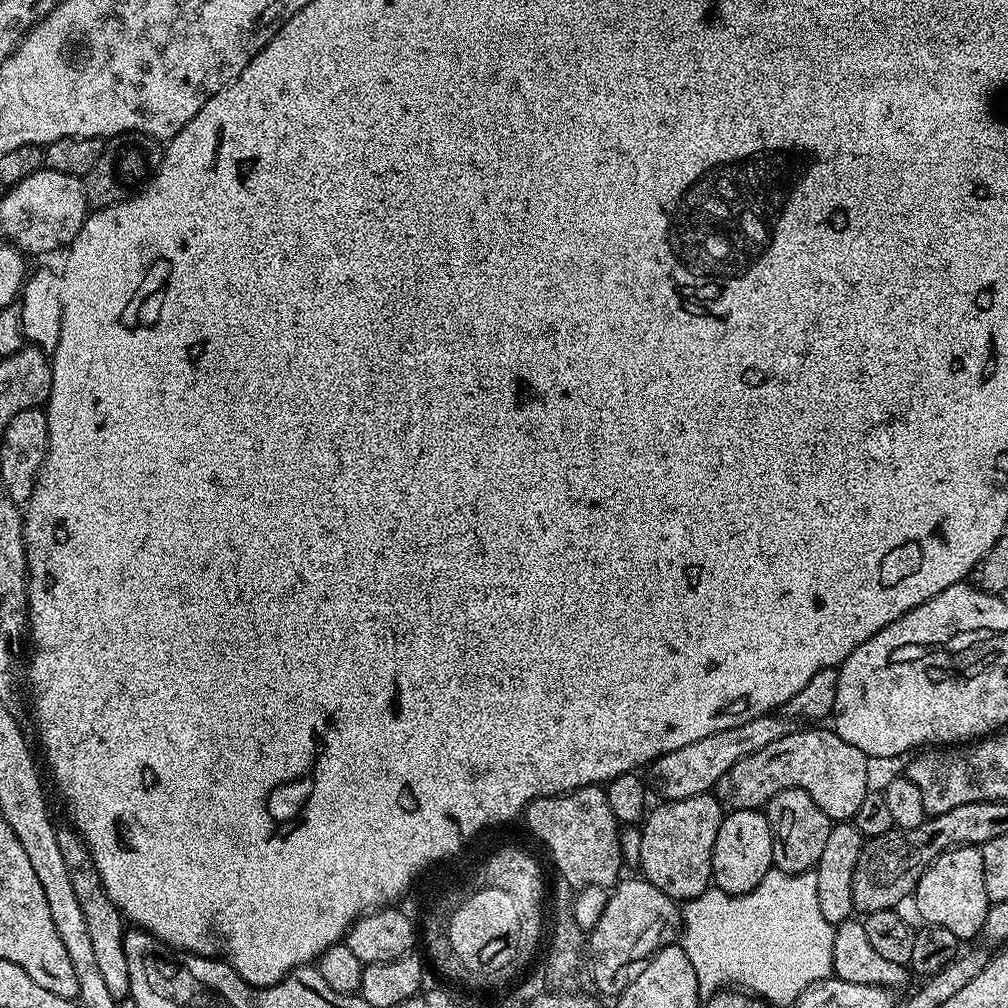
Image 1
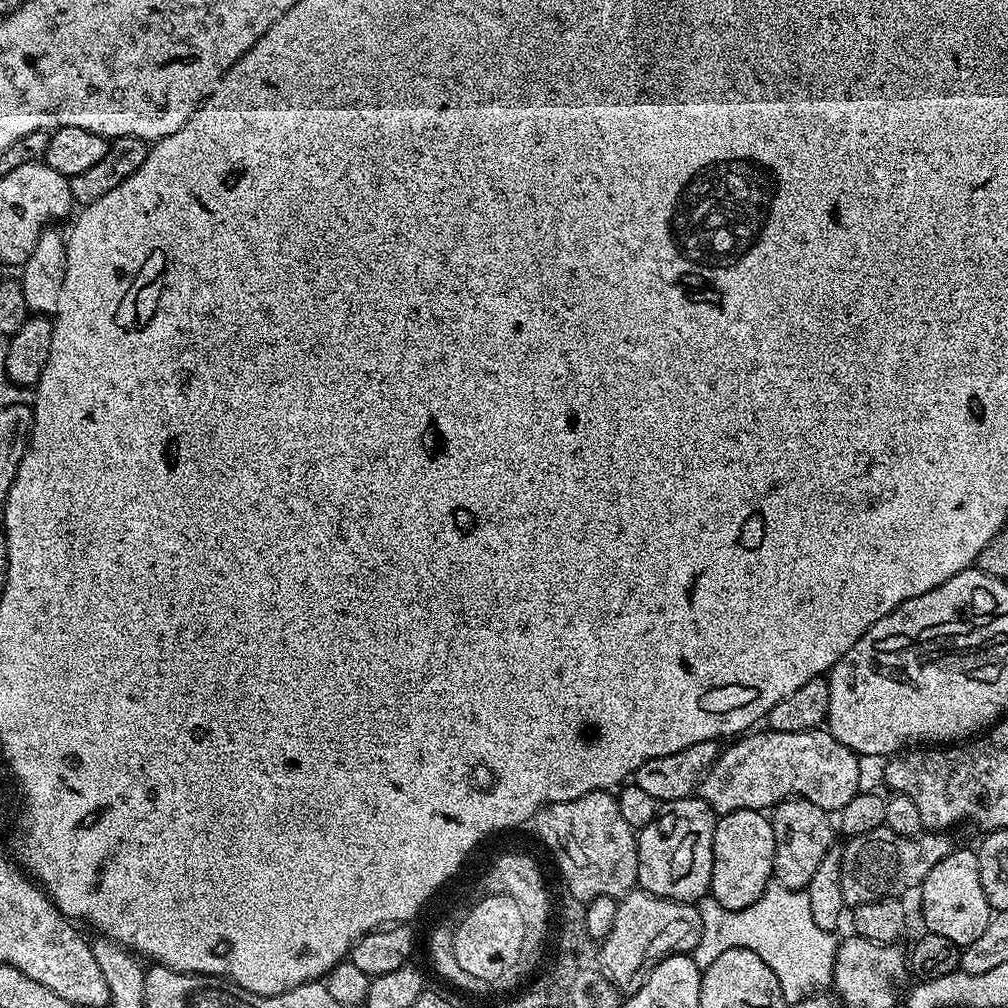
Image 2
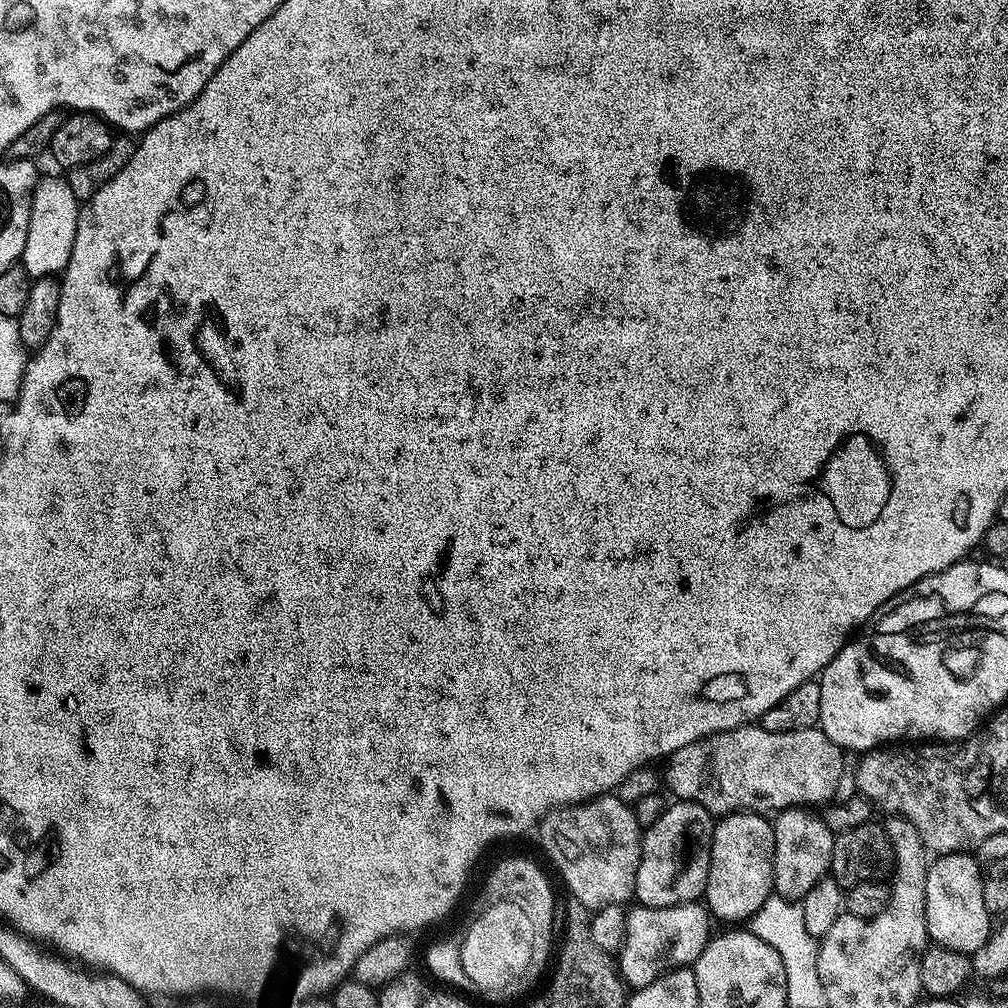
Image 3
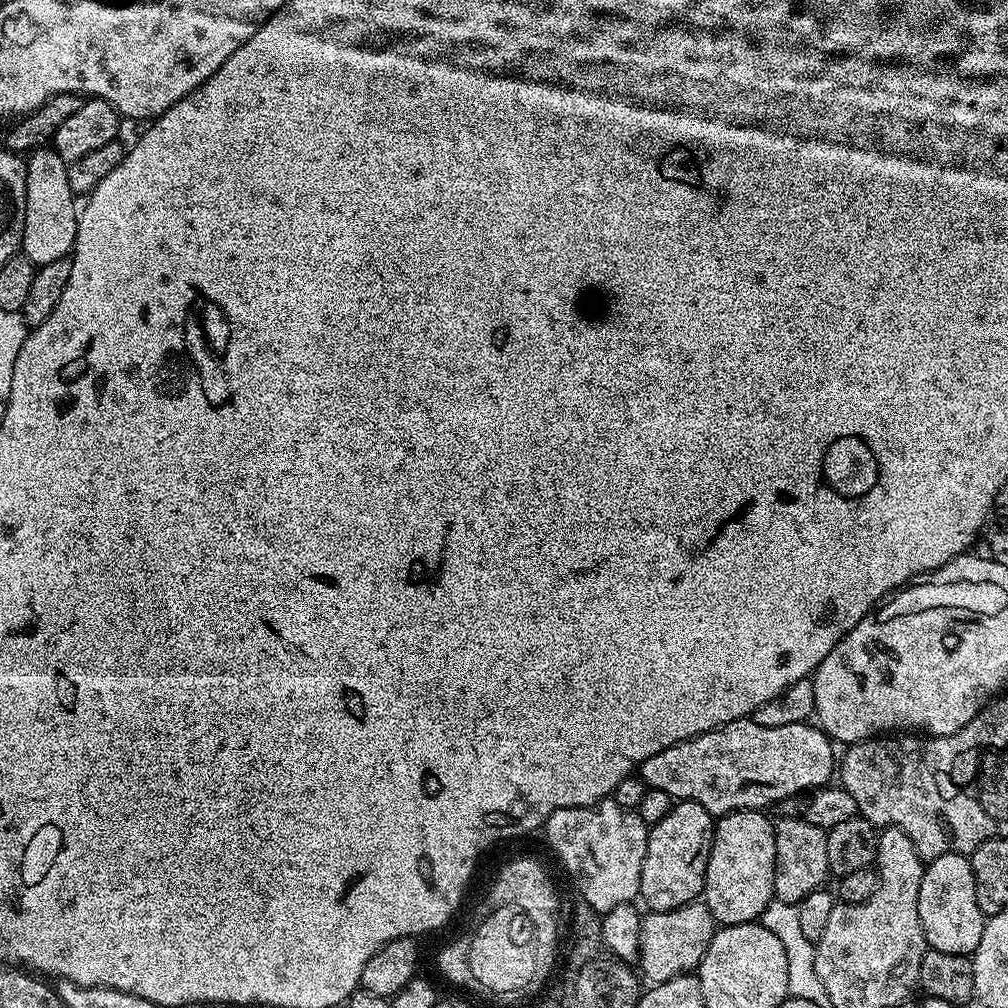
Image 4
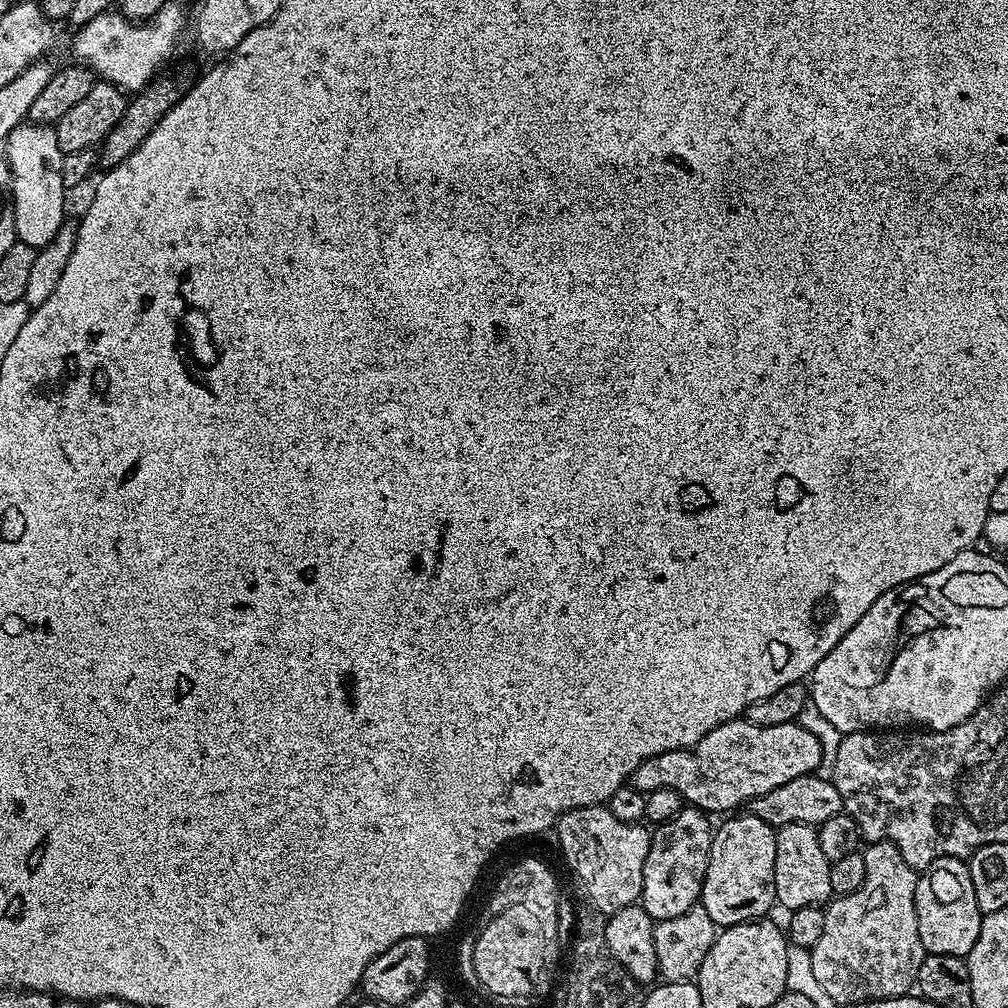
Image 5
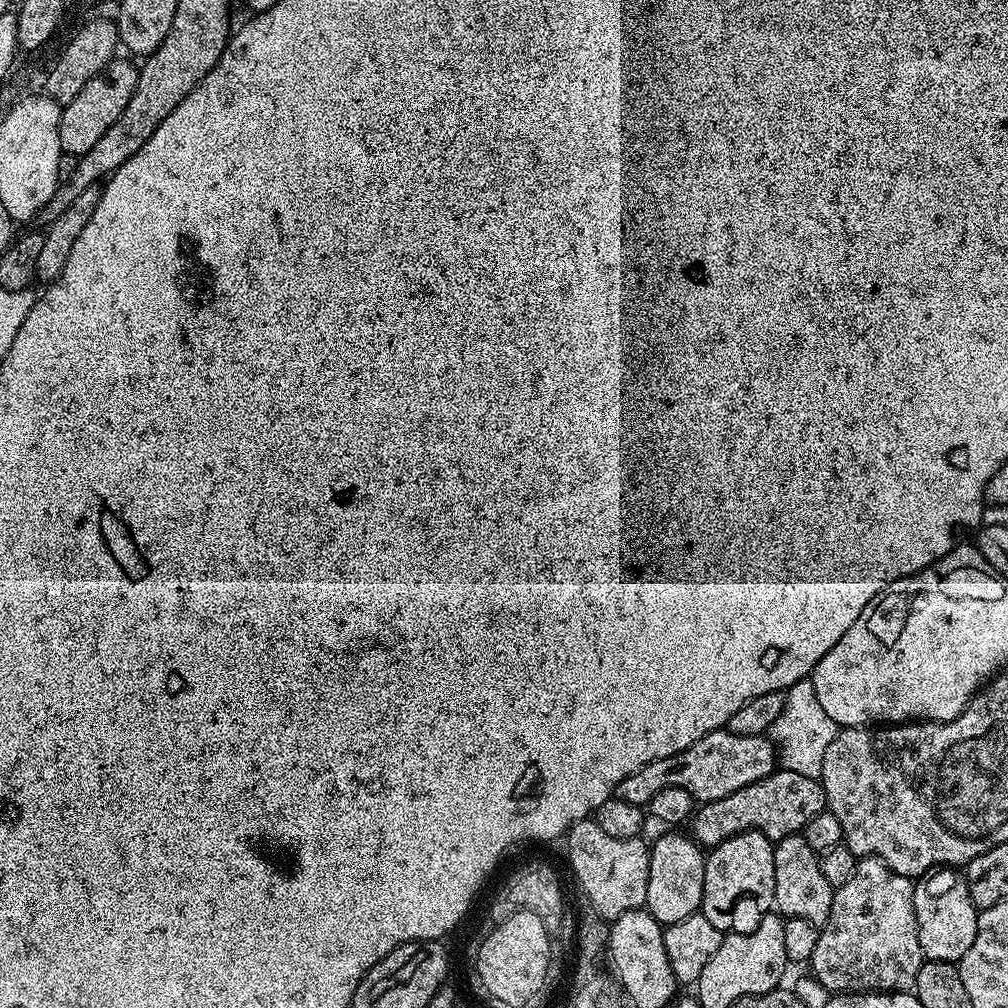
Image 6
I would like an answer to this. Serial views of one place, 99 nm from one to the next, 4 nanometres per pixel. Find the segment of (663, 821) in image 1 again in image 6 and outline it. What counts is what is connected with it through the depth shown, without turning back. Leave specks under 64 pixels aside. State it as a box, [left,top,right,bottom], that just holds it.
[646,830,706,926]

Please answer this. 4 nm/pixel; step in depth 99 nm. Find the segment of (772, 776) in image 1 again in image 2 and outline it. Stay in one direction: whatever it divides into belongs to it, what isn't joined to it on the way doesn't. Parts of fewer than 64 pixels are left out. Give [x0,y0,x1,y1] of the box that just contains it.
[699,730,861,816]

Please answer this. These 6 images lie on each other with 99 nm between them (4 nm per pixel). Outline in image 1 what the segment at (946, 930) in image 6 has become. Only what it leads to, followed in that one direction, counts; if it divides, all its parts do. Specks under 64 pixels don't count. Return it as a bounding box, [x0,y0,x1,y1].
[914,848,990,942]

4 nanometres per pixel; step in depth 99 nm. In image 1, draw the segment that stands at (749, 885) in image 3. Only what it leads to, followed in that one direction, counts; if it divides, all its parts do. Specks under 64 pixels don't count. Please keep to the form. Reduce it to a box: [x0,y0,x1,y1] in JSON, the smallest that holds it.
[711,808,774,896]

